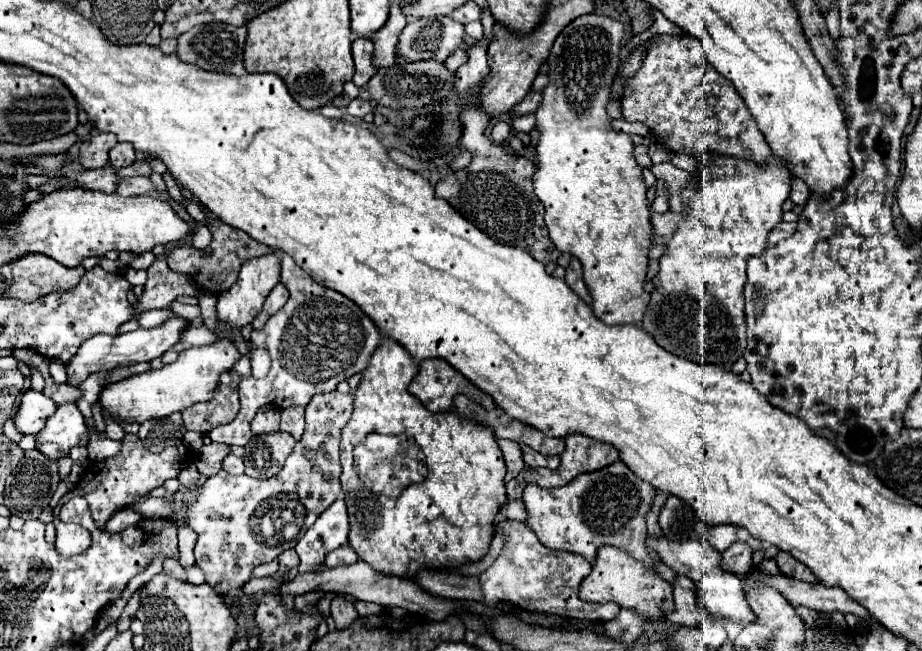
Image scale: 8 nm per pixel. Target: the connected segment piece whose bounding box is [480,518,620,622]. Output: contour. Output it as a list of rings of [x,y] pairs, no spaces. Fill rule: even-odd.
[[[500,520],[494,524],[496,530],[502,530],[506,542],[500,552],[500,558],[480,574],[480,586],[484,592],[482,604],[496,606],[500,602],[510,602],[522,610],[530,612],[546,612],[566,618],[580,618],[580,620],[612,620],[620,612],[620,606],[614,602],[598,604],[598,602],[584,602],[578,598],[578,586],[586,574],[590,574],[590,562],[584,560],[580,554],[572,552],[556,552],[546,548],[538,536],[518,520]]]

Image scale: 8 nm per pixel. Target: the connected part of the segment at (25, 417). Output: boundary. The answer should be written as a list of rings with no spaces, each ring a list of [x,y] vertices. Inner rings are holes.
[[[30,388],[22,396],[14,422],[22,434],[38,434],[44,428],[48,416],[52,416],[54,412],[56,412],[56,402],[44,396],[42,392],[36,392]]]

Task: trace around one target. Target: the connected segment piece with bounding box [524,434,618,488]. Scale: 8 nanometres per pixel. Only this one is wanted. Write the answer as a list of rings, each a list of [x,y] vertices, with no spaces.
[[[568,434],[564,442],[566,450],[560,456],[560,466],[556,470],[528,468],[524,476],[526,482],[534,482],[544,488],[556,488],[568,484],[582,472],[594,472],[618,460],[618,450],[614,446],[598,442],[584,434]]]

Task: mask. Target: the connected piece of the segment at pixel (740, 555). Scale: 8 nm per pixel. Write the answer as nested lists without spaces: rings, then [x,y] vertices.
[[[744,542],[730,544],[722,552],[720,568],[724,568],[726,572],[732,572],[732,574],[738,574],[738,576],[748,574],[752,570],[752,548]]]

